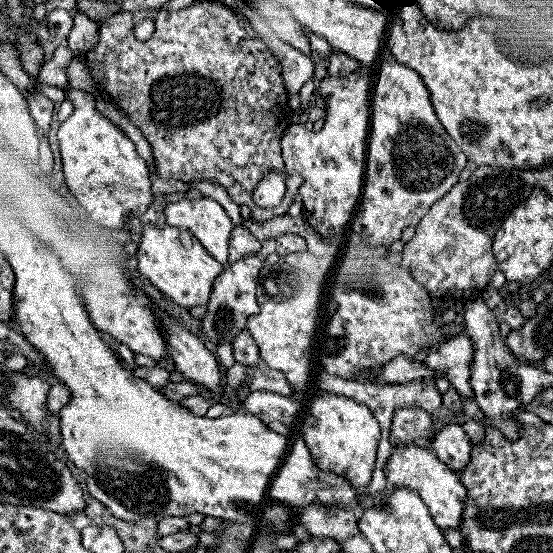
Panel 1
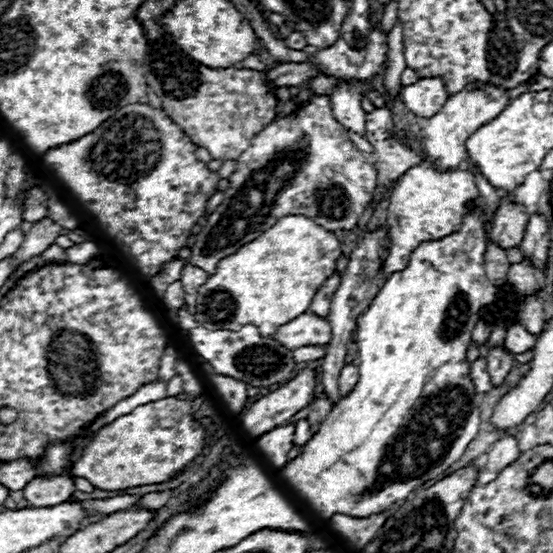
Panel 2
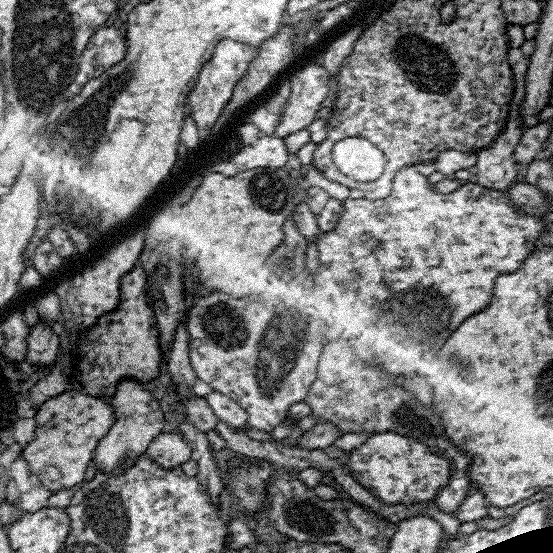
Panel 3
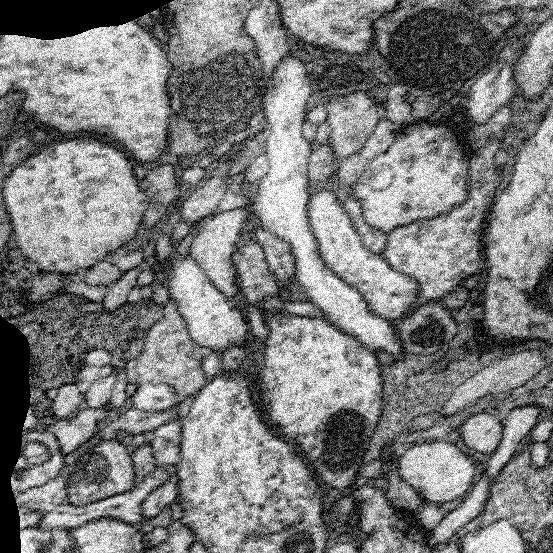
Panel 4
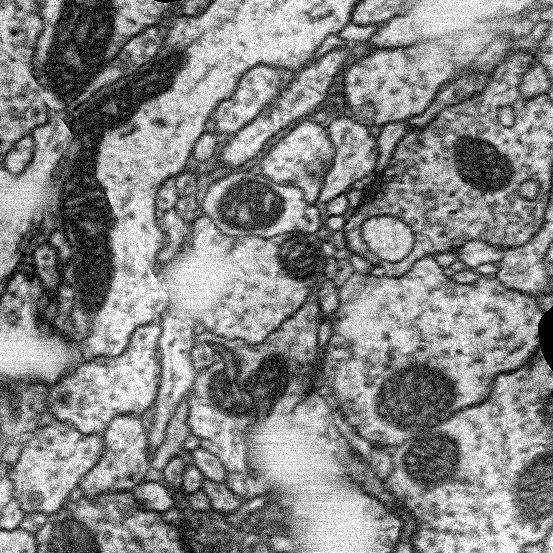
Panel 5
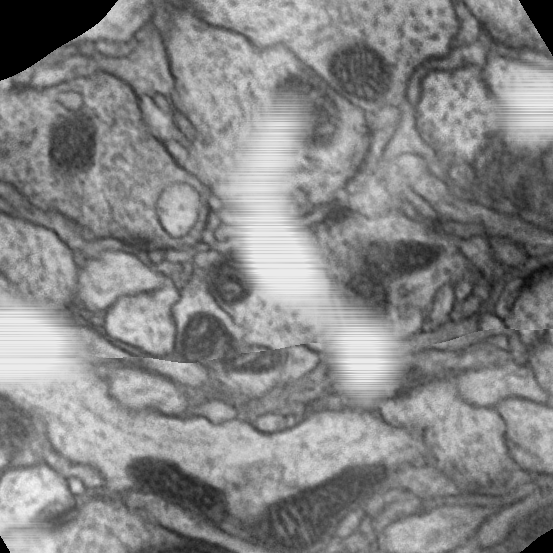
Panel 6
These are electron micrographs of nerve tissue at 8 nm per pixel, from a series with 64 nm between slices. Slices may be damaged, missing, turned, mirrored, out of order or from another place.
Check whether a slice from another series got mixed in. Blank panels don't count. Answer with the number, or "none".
4

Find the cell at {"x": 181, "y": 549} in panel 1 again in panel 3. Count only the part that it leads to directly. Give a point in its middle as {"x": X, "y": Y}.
{"x": 47, "y": 263}

